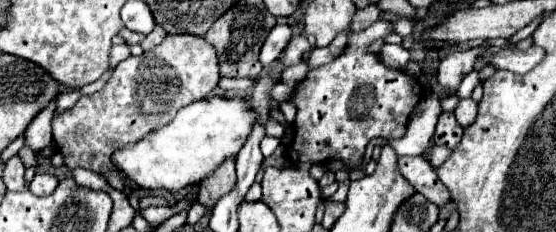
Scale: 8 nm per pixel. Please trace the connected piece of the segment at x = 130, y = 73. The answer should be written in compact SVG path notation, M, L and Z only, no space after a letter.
M168 35L152 51L122 61L100 91L78 99L72 109L54 115L52 137L56 151L62 153L68 169L90 169L102 175L114 189L122 191L124 175L112 163L112 153L170 123L180 107L204 99L218 85L218 79L218 59L214 47L206 45L206 39Z

